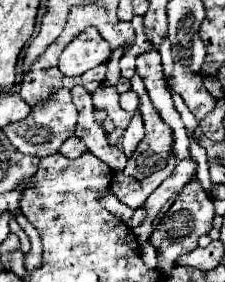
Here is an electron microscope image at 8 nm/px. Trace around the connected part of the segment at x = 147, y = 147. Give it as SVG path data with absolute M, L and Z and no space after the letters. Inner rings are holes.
M137 73L131 77L131 89L139 95L141 101L139 111L145 123L145 137L127 159L127 165L121 173L133 179L145 179L147 175L163 167L163 159L165 163L169 152L172 152L173 137L171 129L163 123L163 119L159 119L155 107L151 107L145 83L143 79L139 79Z

